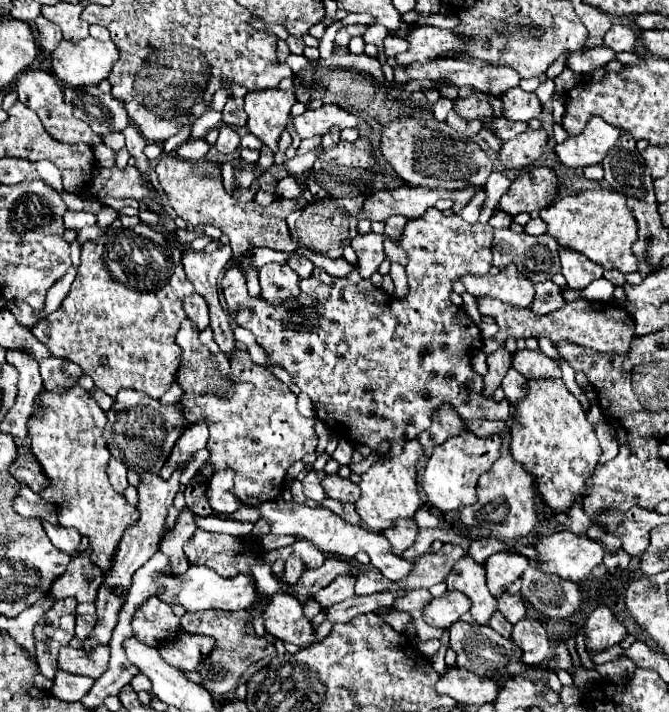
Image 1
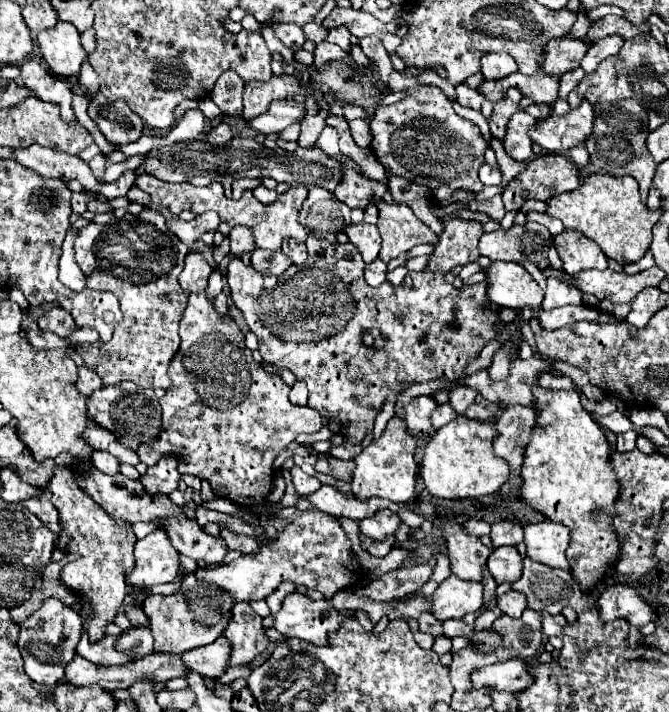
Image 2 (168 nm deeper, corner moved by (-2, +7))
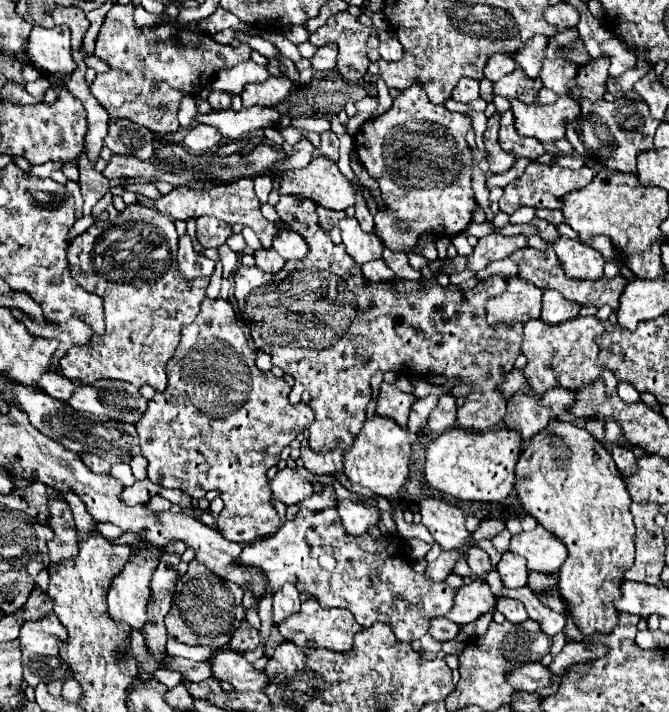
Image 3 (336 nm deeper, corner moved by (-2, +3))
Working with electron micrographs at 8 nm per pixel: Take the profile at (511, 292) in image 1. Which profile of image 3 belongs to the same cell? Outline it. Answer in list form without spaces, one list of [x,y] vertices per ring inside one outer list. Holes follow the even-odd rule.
[[[509,278],[507,290],[501,296],[489,298],[485,304],[487,320],[491,326],[507,324],[507,322],[527,322],[531,318],[539,318],[541,314],[541,296],[543,292],[529,284],[527,280]]]

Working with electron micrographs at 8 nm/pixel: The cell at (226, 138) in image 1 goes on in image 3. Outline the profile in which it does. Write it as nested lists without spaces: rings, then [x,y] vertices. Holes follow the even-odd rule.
[[[195,126],[189,130],[185,136],[185,146],[189,152],[199,152],[199,150],[213,150],[221,142],[221,134],[213,126]]]

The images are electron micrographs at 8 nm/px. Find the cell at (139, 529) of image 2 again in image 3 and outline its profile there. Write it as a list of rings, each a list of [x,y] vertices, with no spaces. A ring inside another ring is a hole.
[[[99,522],[99,524],[97,524],[97,530],[99,530],[107,540],[117,540],[117,536],[121,536],[121,528],[119,528],[119,526],[113,526],[113,524]]]

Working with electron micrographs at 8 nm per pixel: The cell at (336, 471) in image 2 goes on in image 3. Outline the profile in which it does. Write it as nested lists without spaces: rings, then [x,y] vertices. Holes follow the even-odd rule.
[[[307,446],[307,448],[301,448],[301,460],[305,462],[305,468],[317,476],[343,470],[343,450],[341,448],[333,448],[329,452],[315,452]]]

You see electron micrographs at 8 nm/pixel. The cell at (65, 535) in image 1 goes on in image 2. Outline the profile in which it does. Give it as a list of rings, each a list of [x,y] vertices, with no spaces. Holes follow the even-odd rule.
[[[43,490],[43,494],[41,494],[39,498],[35,498],[35,500],[25,500],[23,506],[25,506],[29,512],[33,512],[49,530],[53,530],[53,532],[57,532],[57,534],[61,532],[59,512],[57,512],[57,508],[51,504],[47,490]]]

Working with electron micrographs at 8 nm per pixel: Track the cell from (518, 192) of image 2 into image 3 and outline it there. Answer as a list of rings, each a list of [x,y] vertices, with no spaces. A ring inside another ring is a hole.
[[[529,162],[523,176],[519,176],[515,182],[505,186],[505,194],[499,200],[499,210],[505,214],[513,214],[521,206],[533,206],[533,208],[549,208],[549,210],[561,210],[563,196],[575,190],[585,188],[593,180],[595,172],[587,166],[579,170],[561,168],[561,166],[547,166],[541,162]]]

